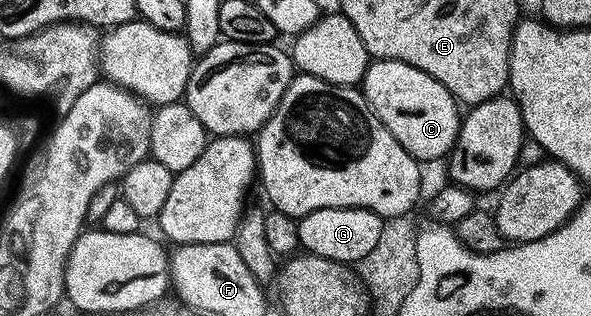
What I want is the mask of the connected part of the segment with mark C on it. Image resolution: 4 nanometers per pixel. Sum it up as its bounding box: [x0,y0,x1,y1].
[360,60,460,161]

